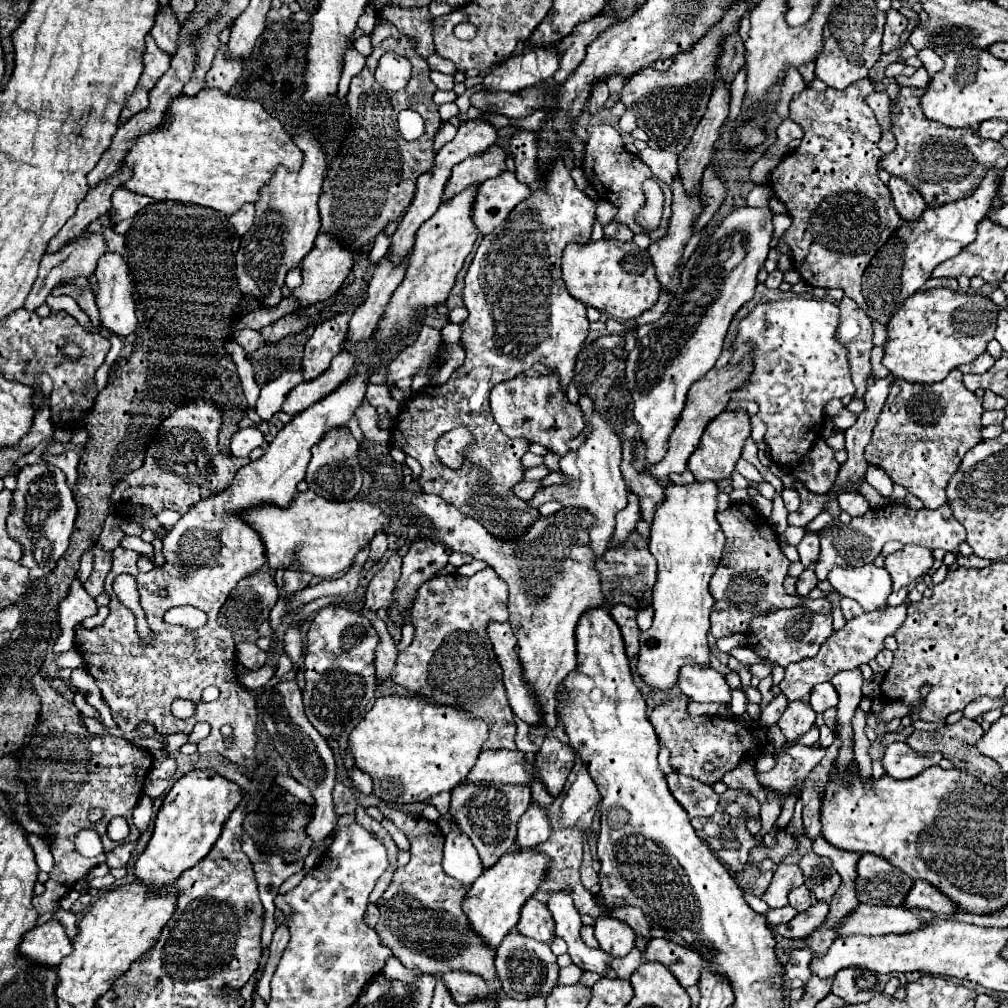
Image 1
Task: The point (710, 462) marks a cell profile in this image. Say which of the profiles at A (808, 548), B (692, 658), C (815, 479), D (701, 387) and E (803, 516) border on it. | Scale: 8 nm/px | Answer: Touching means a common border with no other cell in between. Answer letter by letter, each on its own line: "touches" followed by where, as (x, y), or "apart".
A: apart
B: touches (706, 481)
C: apart
D: touches (701, 436)
E: apart

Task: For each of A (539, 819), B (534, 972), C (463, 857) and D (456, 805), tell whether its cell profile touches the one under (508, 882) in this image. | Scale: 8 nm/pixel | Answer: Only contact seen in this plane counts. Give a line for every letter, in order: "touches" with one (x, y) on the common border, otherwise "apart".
A: touches (526, 848)
B: touches (504, 938)
C: touches (476, 878)
D: touches (500, 858)

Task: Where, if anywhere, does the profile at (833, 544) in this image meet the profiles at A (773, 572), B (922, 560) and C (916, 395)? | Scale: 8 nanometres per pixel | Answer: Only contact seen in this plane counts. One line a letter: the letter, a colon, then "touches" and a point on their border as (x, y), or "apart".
A: apart
B: touches (919, 545)
C: touches (935, 508)

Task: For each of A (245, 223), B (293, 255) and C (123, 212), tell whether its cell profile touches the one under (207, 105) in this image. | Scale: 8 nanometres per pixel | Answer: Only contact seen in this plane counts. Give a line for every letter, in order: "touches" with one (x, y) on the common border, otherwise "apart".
A: touches (241, 207)
B: touches (284, 167)
C: touches (138, 192)

